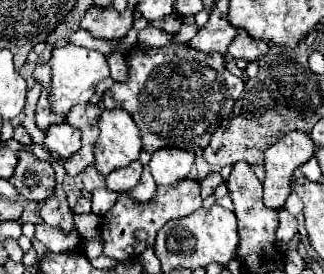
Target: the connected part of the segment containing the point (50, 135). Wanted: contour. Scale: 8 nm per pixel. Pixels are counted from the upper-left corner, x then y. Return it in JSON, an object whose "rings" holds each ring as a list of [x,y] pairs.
{"rings":[[[69,123],[51,125],[45,133],[43,147],[51,153],[61,155],[61,159],[67,159],[69,155],[81,149],[81,133],[77,131],[77,127],[71,127]]]}

